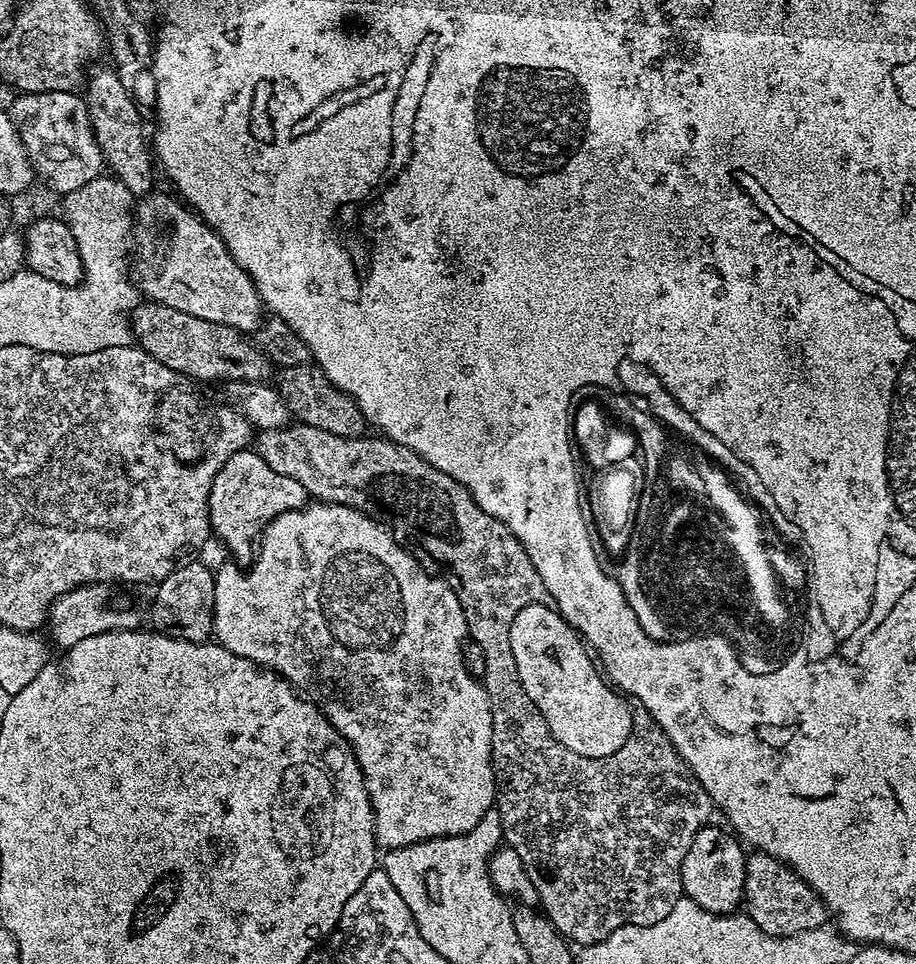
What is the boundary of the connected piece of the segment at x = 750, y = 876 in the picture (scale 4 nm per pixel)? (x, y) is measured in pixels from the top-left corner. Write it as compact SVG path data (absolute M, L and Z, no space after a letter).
M753 851L744 861L746 879L742 908L755 925L768 935L788 936L802 931L825 927L830 913L820 901L819 894L805 880L796 875L795 870L765 852Z

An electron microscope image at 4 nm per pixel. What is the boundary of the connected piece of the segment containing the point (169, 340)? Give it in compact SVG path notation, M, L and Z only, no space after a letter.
M156 301L135 305L130 314L130 327L139 347L181 375L219 382L234 380L267 383L271 379L271 372L272 375L274 372L274 366L267 356L236 328L197 318L194 314L183 313L182 310Z

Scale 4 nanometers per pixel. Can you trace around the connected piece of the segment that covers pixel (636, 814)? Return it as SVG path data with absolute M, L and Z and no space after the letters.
M292 422L286 428L263 429L255 437L254 450L262 458L262 462L266 462L266 466L270 466L270 470L278 470L278 474L286 474L286 478L294 478L294 482L299 482L308 491L308 495L313 501L353 508L366 514L372 520L386 525L392 537L427 572L440 577L454 590L454 594L462 606L462 614L468 623L468 635L471 643L480 647L484 653L482 683L492 711L492 773L496 775L494 810L500 815L502 840L507 847L514 850L514 854L518 854L518 858L522 858L526 878L530 878L536 891L539 907L542 909L543 915L548 917L548 921L557 928L565 940L576 946L600 943L619 927L626 927L631 924L642 927L661 922L662 918L674 909L674 904L678 902L680 897L684 896L682 858L686 858L686 850L690 850L690 842L694 842L694 834L698 834L698 830L702 830L711 821L708 819L711 818L712 812L714 816L714 805L710 794L706 794L706 790L700 785L698 778L694 778L694 774L688 769L686 762L670 742L670 738L666 738L663 730L653 722L646 706L641 704L635 705L632 734L628 741L608 757L583 757L581 754L574 753L573 750L568 750L566 746L558 742L558 739L547 728L547 724L540 716L538 709L535 708L534 702L528 700L527 694L523 692L522 682L519 681L518 670L515 668L514 653L510 648L510 634L504 636L504 628L500 628L500 620L496 620L496 616L515 616L523 607L549 599L542 578L538 578L538 570L534 570L534 562L530 562L530 554L526 554L522 542L518 538L514 538L514 534L510 534L508 527L498 518L486 514L486 510L482 510L482 506L478 506L478 502L474 502L474 498L466 488L458 482L454 482L454 478L450 478L450 474L442 474L442 470L430 466L430 462L426 462L418 454L414 454L414 450L410 450L406 446L398 446L393 440L387 438L371 440L370 436L365 434L342 438L338 434L326 434L326 430L318 430L309 424Z

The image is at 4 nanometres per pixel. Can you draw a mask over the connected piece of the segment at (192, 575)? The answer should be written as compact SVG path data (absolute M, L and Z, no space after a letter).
M192 560L189 564L177 563L167 578L155 585L152 596L151 627L161 636L178 638L186 642L205 643L213 635L212 611L214 610L213 569Z

